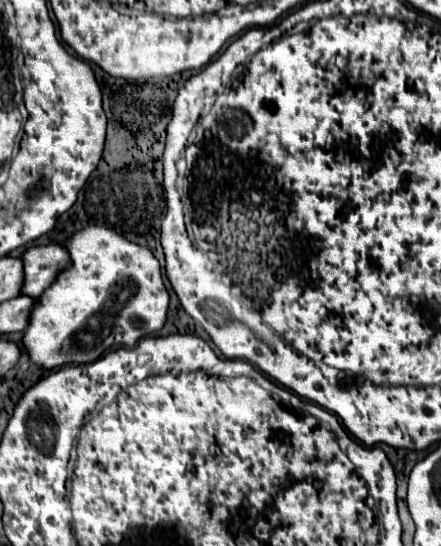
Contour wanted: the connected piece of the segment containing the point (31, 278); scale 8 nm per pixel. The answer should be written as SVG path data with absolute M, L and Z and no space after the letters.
M60 242L30 248L22 256L22 260L26 262L26 284L22 286L22 294L34 298L38 298L46 288L52 286L58 272L72 264L68 248Z

